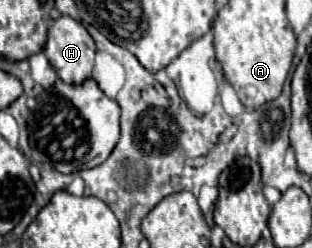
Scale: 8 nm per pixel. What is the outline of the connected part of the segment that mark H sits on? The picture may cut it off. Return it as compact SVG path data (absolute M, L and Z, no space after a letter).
M69 16L55 20L43 52L63 82L81 84L91 76L95 42L77 20Z

